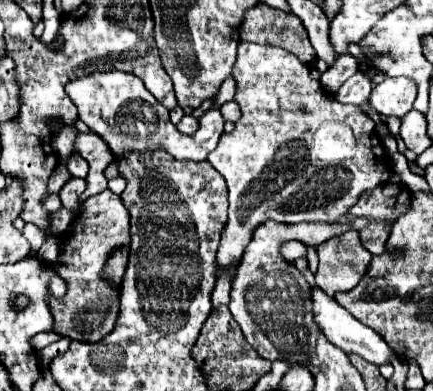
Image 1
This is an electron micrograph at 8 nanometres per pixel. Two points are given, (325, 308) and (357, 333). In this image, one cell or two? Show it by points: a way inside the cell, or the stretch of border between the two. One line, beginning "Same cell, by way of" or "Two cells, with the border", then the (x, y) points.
Same cell, by way of (338, 324)

